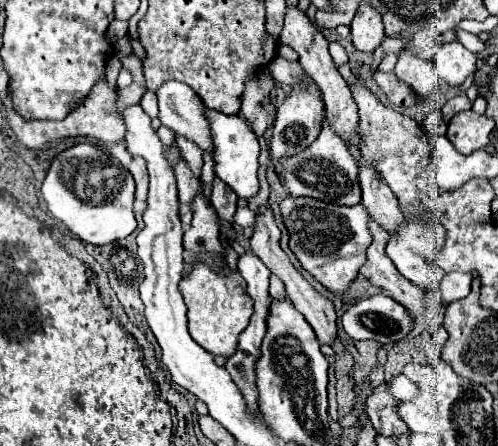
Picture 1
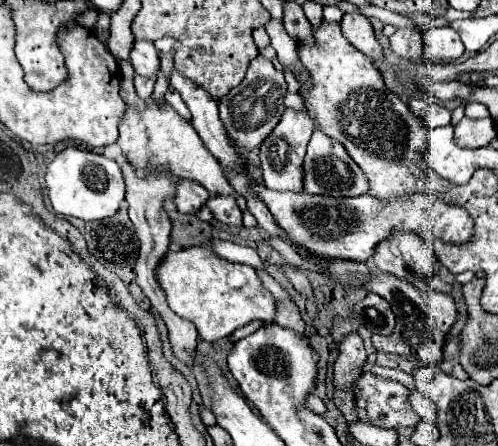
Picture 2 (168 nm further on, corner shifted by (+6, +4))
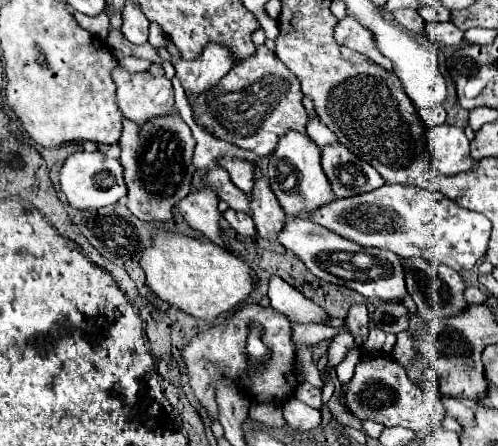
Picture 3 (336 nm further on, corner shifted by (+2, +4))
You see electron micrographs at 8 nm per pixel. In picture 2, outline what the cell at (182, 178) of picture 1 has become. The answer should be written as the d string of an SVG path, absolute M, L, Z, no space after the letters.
M182 180L182 182L178 182L174 204L176 204L178 212L182 212L182 214L196 214L206 204L208 196L210 196L208 190L202 188L200 184L196 184L192 180Z

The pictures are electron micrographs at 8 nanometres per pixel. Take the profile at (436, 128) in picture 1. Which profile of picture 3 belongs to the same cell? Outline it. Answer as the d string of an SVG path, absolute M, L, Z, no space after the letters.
M346 16L336 24L334 38L336 38L338 44L352 48L352 50L368 56L370 60L374 60L382 68L394 72L394 62L388 60L384 54L380 54L380 50L376 46L376 40L374 40L374 34L368 32L366 26L358 24L358 20L354 16Z

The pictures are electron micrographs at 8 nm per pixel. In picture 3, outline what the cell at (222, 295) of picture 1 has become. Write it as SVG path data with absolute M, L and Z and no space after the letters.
M160 230L154 232L154 244L144 250L140 262L154 294L182 312L210 324L214 324L222 314L230 314L240 308L252 296L258 282L256 272L244 260L228 254L228 250L212 242L182 234L166 234Z

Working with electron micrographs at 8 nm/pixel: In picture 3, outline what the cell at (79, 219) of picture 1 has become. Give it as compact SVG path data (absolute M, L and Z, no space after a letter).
M74 152L66 158L60 170L60 186L68 198L68 204L76 210L98 210L116 204L128 194L124 184L124 170L118 160L104 156L102 152Z

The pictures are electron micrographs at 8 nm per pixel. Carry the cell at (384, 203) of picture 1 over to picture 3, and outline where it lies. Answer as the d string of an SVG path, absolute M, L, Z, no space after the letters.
M424 258L402 260L402 266L404 266L404 276L406 276L406 290L412 296L418 308L418 314L422 318L444 320L446 316L454 316L456 312L464 310L466 306L466 300L462 296L464 282L456 270L442 264L432 264L430 260L424 260Z

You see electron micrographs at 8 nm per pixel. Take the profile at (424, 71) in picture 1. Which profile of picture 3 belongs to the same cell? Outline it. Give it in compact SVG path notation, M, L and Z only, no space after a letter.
M410 8L394 10L394 18L410 34L424 34L424 18L416 10L410 10Z

